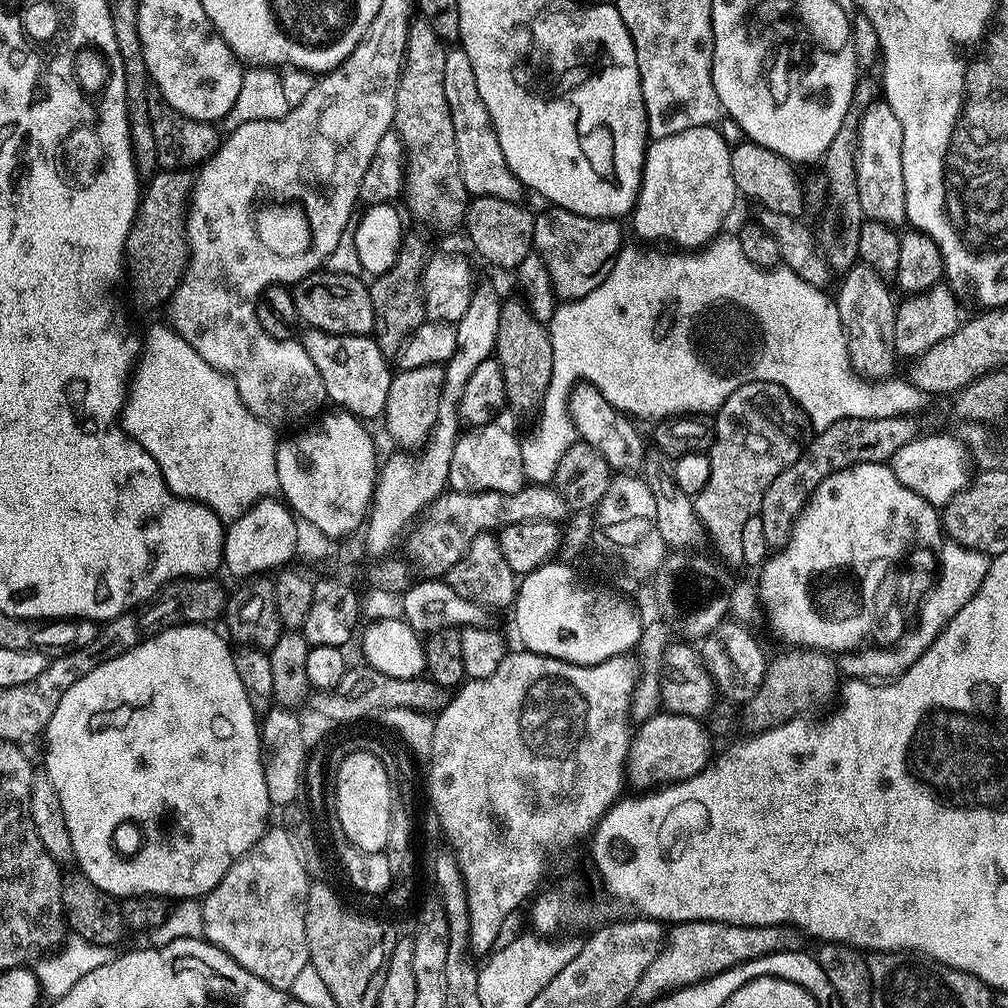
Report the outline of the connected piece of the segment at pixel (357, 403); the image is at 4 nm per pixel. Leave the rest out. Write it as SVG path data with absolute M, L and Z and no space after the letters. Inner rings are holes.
M308 328L302 336L306 354L310 354L310 362L318 366L318 374L322 374L322 386L326 386L328 400L337 409L359 416L365 422L379 421L384 415L386 394L390 394L390 382L393 369L388 369L389 357L376 344L371 335L339 336L333 332L323 332L317 328Z

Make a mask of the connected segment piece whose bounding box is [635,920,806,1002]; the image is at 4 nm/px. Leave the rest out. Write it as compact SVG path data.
M687 920L685 924L675 925L667 935L663 951L650 964L646 974L642 974L642 982L638 982L636 987L635 999L651 1002L677 988L697 984L747 960L779 952L805 951L804 940L805 933L790 924L734 926L713 920Z

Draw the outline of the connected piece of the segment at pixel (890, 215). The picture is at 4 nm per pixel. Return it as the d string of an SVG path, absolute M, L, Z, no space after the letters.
M873 102L863 109L856 129L856 185L858 202L869 220L893 226L906 220L906 182L902 182L902 126L887 102Z

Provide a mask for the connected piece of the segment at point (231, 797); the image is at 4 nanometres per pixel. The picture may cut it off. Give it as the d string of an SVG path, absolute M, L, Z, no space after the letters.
M173 624L170 628L163 628L158 635L134 646L134 650L126 650L126 654L118 654L118 658L103 660L97 668L90 670L90 674L86 674L86 678L74 682L74 686L70 686L70 690L62 694L58 710L54 710L42 733L43 771L54 790L58 790L62 814L66 814L66 826L74 841L79 871L87 880L94 882L94 886L117 898L203 898L210 890L214 890L214 886L218 886L218 882L222 882L234 861L246 855L263 838L269 823L268 808L271 809L273 803L266 794L258 713L246 694L246 686L242 686L242 678L238 678L238 669L234 666L232 657L233 649L228 648L229 641L224 641L214 629L215 627L207 624Z

